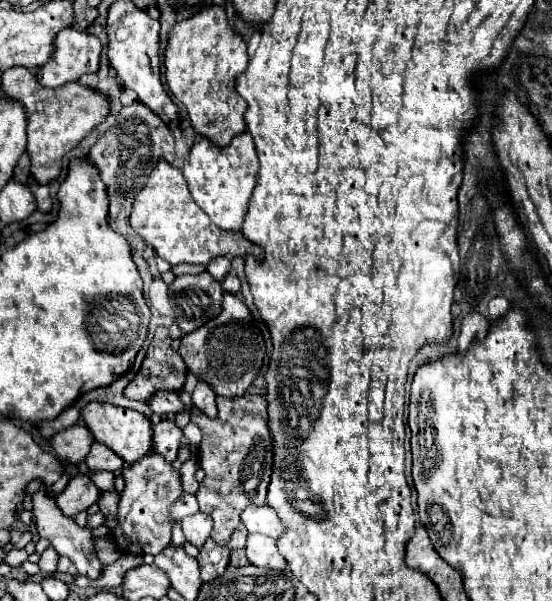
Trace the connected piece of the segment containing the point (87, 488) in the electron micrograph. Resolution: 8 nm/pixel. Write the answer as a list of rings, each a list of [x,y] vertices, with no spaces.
[[[78,474],[68,482],[66,490],[60,494],[60,510],[72,518],[78,512],[88,510],[88,506],[92,506],[96,500],[98,500],[96,484],[88,476]]]

